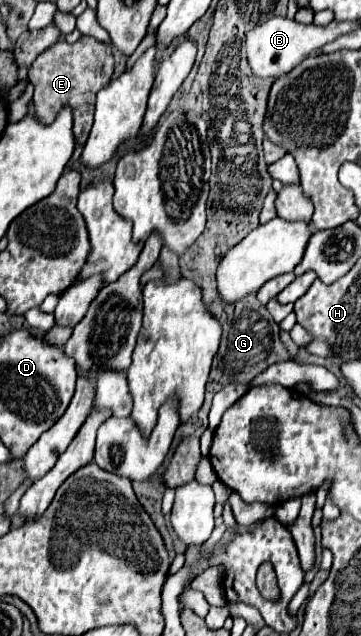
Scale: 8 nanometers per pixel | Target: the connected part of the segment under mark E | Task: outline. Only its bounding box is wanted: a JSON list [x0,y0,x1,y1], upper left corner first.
[29,37,113,143]

